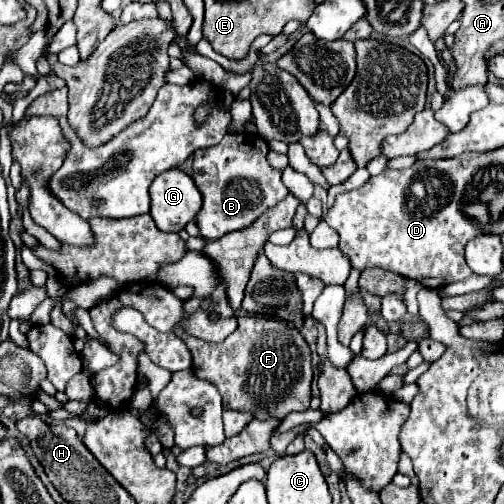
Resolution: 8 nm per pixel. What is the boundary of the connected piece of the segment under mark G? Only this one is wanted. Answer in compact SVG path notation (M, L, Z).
M176 168L162 172L152 182L150 198L150 216L162 232L180 232L196 218L202 206L202 196L194 180Z

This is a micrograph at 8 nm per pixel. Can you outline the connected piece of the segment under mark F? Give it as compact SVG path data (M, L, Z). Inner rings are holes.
M238 316L238 328L222 340L220 344L202 344L202 340L189 335L182 326L176 326L174 333L184 340L192 354L192 370L198 378L204 378L218 386L222 402L226 408L234 410L250 410L254 418L278 418L282 420L288 412L302 412L310 408L310 382L312 382L312 366L310 366L310 348L304 342L302 334L296 328L288 328L280 318L264 318L264 316Z

